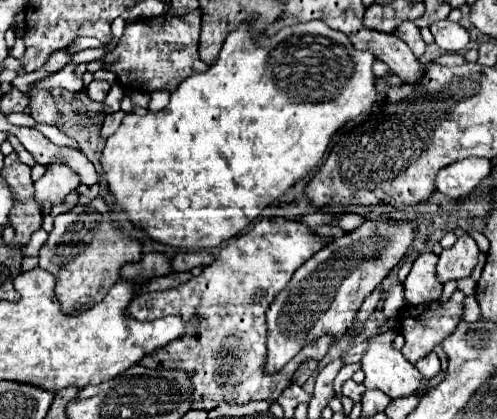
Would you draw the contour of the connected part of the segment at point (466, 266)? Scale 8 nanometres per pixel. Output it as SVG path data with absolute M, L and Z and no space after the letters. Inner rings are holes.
M460 235L458 241L440 253L438 265L436 265L436 275L440 283L446 283L450 279L462 279L468 277L478 263L480 249L476 241L470 235Z

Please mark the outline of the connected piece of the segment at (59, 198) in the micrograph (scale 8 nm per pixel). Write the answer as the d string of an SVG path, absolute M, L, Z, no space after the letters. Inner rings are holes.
M54 163L46 167L46 173L42 179L38 179L34 183L34 197L36 203L40 205L40 209L44 209L46 205L60 205L64 201L64 197L74 191L80 185L80 177L64 167L62 163Z

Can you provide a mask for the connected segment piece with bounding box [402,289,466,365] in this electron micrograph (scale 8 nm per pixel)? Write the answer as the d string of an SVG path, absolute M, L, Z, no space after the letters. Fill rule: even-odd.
M460 289L454 291L454 295L448 301L434 301L434 303L424 303L424 305L412 305L406 311L408 313L420 313L408 319L402 319L402 329L408 329L406 335L406 343L402 347L402 355L408 359L413 365L424 355L428 355L436 345L440 345L446 337L450 337L454 333L454 329L458 327L458 323L462 321L462 313L464 313L464 293Z

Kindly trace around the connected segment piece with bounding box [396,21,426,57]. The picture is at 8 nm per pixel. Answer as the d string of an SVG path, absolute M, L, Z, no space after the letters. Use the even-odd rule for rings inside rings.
M402 21L400 27L396 29L396 37L400 37L402 41L406 41L406 45L414 51L416 57L424 55L426 43L424 43L424 39L420 35L420 29L414 25L414 21Z

